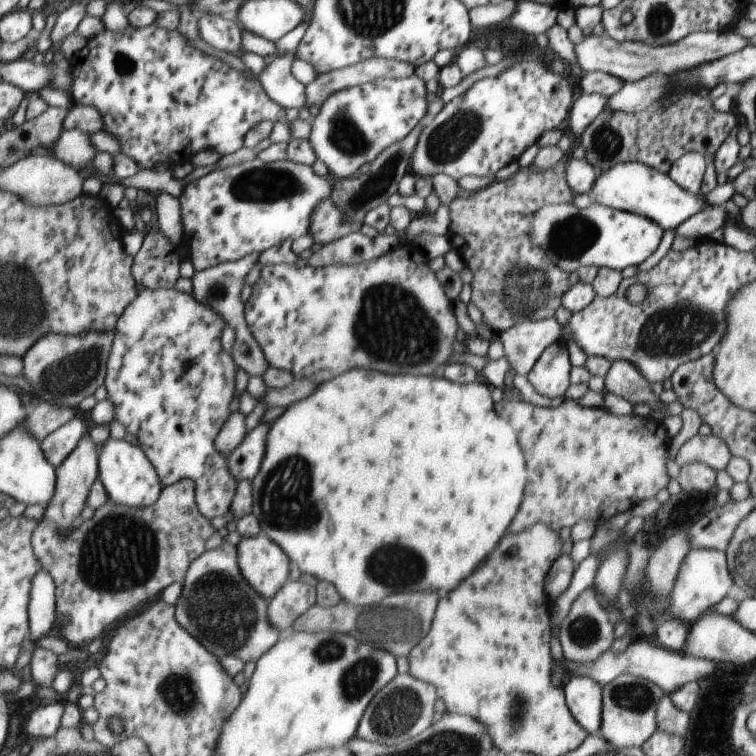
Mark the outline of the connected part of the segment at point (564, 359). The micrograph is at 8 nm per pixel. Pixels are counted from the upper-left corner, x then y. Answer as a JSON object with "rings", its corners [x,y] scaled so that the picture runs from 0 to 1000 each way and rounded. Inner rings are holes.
{"rings":[[[739,450],[718,463],[696,496],[697,504],[712,522],[742,526],[755,508],[755,488],[749,458]]]}

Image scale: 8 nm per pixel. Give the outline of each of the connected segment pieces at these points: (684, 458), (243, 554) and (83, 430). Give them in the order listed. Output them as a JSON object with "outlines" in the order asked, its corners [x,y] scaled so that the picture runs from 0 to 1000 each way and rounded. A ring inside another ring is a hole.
{"outlines":[[[[919,574],[919,577],[903,585],[903,589],[897,594],[893,608],[898,618],[925,611],[948,626],[948,623],[963,616],[968,604],[962,587],[956,586],[948,577]]],[[[353,706],[320,712],[315,720],[315,739],[323,765],[347,790],[358,794],[372,782],[380,762],[380,738],[372,722]]],[[[112,549],[101,550],[73,569],[54,586],[63,611],[67,611],[73,619],[85,615],[115,574],[118,573],[115,573],[115,561],[112,561]]]]}

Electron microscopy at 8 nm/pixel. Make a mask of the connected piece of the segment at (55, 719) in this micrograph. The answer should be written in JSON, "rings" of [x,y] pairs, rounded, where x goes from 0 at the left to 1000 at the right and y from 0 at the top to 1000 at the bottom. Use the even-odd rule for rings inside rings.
{"rings":[[[78,927],[57,937],[44,939],[33,951],[32,968],[40,979],[66,976],[81,963],[85,930]]]}

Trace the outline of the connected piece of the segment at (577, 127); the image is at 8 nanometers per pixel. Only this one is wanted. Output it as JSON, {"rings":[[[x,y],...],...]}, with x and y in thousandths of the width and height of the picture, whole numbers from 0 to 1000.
{"rings":[[[795,124],[769,126],[758,135],[750,167],[757,183],[769,181],[779,164],[802,143],[802,130]]]}

